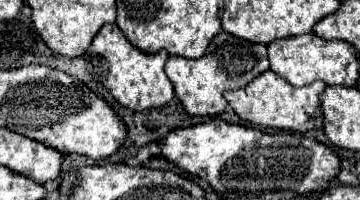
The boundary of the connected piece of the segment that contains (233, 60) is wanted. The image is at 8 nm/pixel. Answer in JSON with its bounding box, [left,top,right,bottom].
[166,30,270,116]

